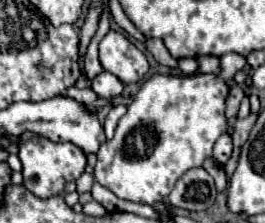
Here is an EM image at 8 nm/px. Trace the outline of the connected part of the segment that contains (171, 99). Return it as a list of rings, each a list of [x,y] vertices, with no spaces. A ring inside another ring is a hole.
[[[228,53],[228,57],[220,57],[222,71],[218,75],[196,75],[196,77],[176,77],[176,75],[154,75],[148,79],[140,91],[134,95],[134,101],[128,105],[126,115],[118,121],[116,135],[110,141],[104,141],[98,149],[98,163],[94,167],[94,179],[110,189],[116,197],[154,205],[168,197],[174,183],[192,167],[200,167],[204,157],[212,155],[212,147],[216,139],[228,129],[224,117],[224,99],[228,95],[226,81],[232,81],[234,73],[238,73],[246,59],[238,53]]]

